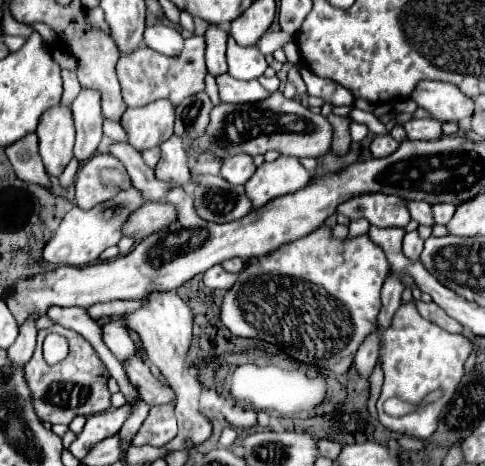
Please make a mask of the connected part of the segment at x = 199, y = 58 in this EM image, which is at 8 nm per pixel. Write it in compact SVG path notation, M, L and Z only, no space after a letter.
M191 36L185 40L181 56L161 56L153 52L147 46L141 46L129 56L121 56L117 62L117 76L123 88L123 100L127 106L137 108L145 106L153 100L167 98L173 106L181 104L183 98L193 96L195 92L205 90L205 38L203 36Z

